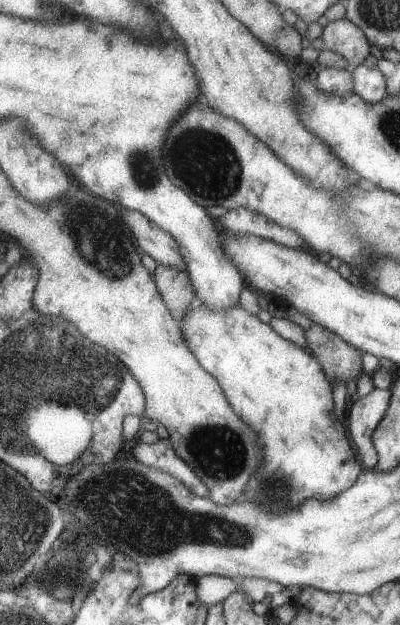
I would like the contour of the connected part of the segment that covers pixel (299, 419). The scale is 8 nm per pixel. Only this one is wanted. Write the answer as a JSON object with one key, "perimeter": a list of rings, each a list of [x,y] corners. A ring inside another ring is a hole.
{"perimeter":[[[197,296],[191,303],[184,316],[176,317],[183,337],[203,369],[219,382],[234,412],[247,422],[258,437],[262,462],[251,474],[241,500],[254,502],[265,512],[281,513],[295,509],[311,498],[320,502],[331,500],[355,485],[365,467],[358,460],[357,450],[347,436],[343,422],[333,410],[332,381],[328,380],[312,352],[281,337],[270,323],[261,321],[240,305],[226,310],[210,310]]]}

